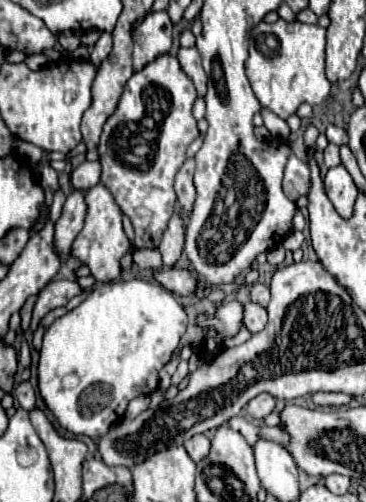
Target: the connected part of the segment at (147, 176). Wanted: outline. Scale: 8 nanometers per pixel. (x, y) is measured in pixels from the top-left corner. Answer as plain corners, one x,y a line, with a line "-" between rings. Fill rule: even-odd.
162,55
160,59
154,59
144,67
140,73
134,73
128,81
128,87
124,89
124,95
120,97
118,109
104,125
98,153
102,163
102,177
100,183
108,187
108,191
114,195
120,209
130,217
134,225
134,247
136,249
154,249
160,243
160,237
166,229
166,223
174,211
176,193
174,193
174,177
180,169
180,165
186,159
188,145
200,135
198,123
192,115
192,107
196,101
196,89
192,87
192,81
180,71
180,65
176,57
-
134,145
152,145
152,151
146,157
138,157
132,153

